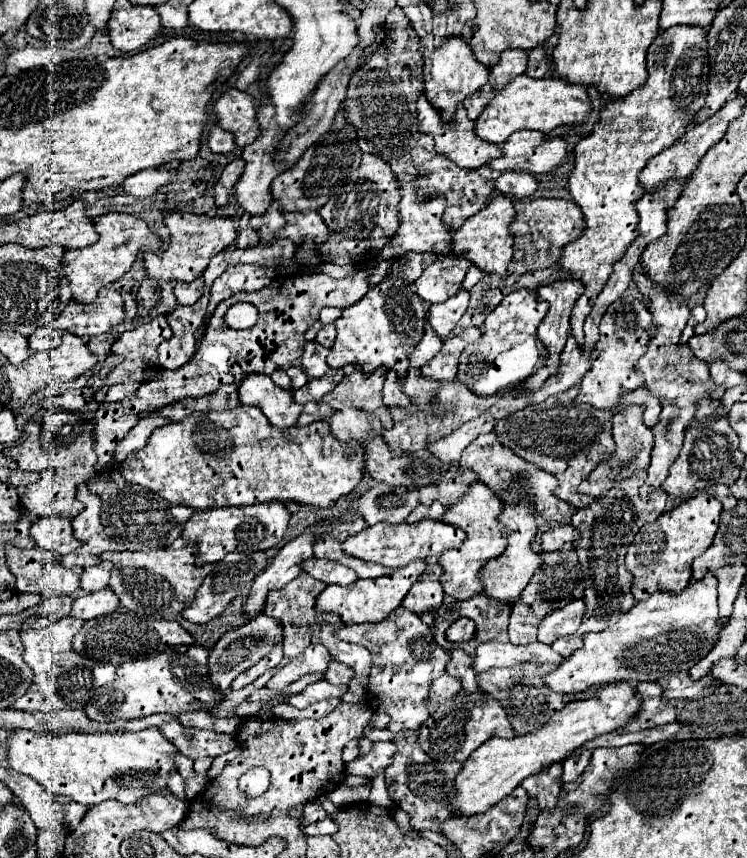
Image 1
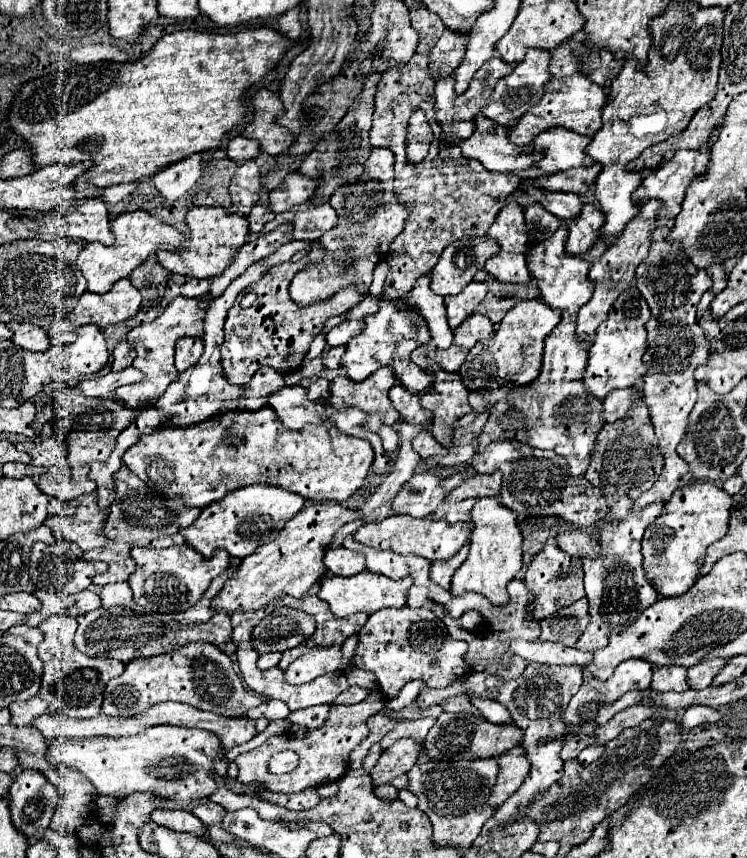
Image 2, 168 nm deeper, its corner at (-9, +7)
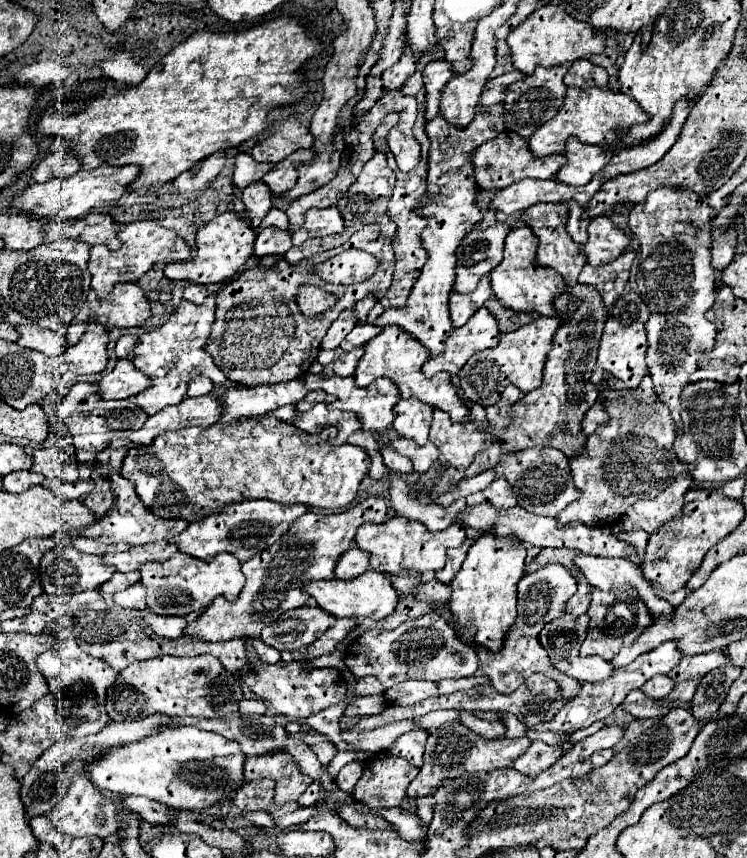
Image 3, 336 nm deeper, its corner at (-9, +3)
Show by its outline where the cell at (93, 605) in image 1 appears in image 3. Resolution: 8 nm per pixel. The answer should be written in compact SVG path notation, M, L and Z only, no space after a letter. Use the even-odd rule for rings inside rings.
M134 584L134 586L128 586L126 590L122 592L116 592L114 594L114 602L120 606L120 608L130 608L130 610L146 610L146 590L144 586Z

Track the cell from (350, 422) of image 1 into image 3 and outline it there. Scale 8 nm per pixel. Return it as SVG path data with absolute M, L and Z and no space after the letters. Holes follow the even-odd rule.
M392 446L380 448L380 454L382 454L382 458L384 458L384 464L386 464L390 470L402 472L402 474L412 472L412 462L408 462L408 458L402 456L402 454L398 454Z

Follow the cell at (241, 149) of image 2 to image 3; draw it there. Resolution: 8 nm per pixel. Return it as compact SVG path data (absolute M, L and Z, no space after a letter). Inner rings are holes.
M240 152L236 156L236 168L234 168L234 184L242 190L244 186L248 186L248 182L256 182L256 180L262 180L262 176L272 170L274 166L272 164L260 164L256 162L250 154L246 152Z

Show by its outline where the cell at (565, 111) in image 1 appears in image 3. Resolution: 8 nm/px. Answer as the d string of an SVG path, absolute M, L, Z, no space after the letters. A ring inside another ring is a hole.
M568 88L566 98L558 114L544 122L530 138L528 138L528 148L534 156L548 156L554 152L564 150L564 142L568 136L576 136L584 144L596 144L596 146L610 146L616 142L616 130L628 128L638 122L646 122L648 114L640 108L636 100L632 100L628 94L612 92L608 88Z

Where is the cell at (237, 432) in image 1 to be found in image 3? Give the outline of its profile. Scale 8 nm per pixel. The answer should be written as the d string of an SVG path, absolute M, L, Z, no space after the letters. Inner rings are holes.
M248 418L232 422L232 426L210 426L210 428L188 428L164 432L150 446L132 448L120 474L134 482L136 494L146 502L148 508L160 518L184 518L188 522L200 520L222 508L240 500L266 498L282 504L306 504L324 510L346 508L358 492L360 482L368 474L370 456L352 444L334 446L320 434L308 434L298 430L294 424L280 422L278 418Z

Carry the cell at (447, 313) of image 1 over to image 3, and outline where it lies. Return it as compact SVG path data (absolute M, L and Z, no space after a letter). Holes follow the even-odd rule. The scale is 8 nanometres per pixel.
M484 276L476 290L470 292L470 294L456 294L452 292L450 294L450 318L452 318L452 324L458 328L458 326L464 326L468 322L468 318L484 306L484 302L492 296L492 288L490 288L490 282L488 282L488 276Z

